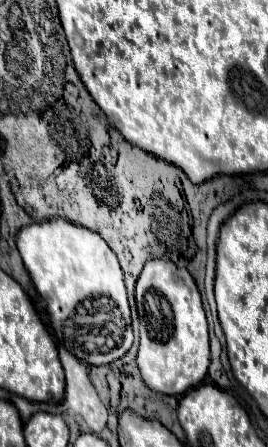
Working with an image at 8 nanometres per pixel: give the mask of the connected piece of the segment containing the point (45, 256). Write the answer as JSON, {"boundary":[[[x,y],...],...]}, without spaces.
{"boundary":[[[52,218],[24,226],[16,246],[34,288],[48,306],[50,326],[56,340],[88,366],[104,366],[122,358],[134,338],[124,274],[116,254],[92,230],[64,218]]]}

